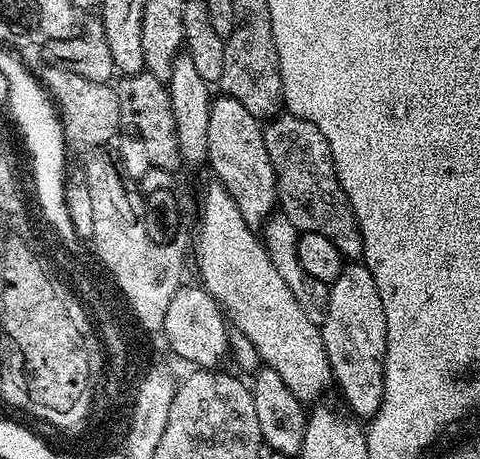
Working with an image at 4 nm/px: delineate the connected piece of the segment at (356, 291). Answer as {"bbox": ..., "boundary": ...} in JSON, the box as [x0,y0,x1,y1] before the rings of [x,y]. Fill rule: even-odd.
{"bbox":[321,263,387,418],"boundary":[[[348,263],[343,273],[330,285],[321,331],[333,380],[337,388],[339,384],[343,400],[348,404],[346,407],[359,418],[375,416],[381,406],[385,386],[383,363],[387,353],[387,331],[377,282],[373,282],[373,274],[369,274],[366,264]]]}

